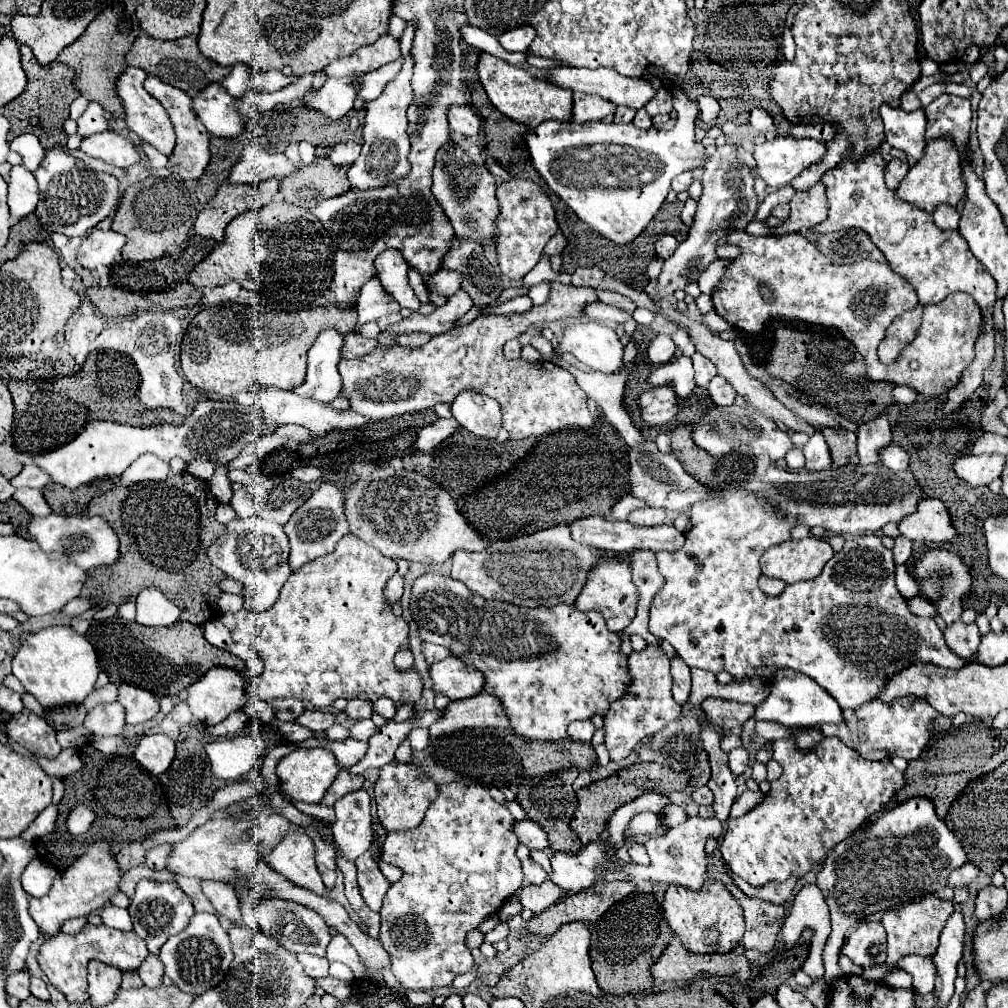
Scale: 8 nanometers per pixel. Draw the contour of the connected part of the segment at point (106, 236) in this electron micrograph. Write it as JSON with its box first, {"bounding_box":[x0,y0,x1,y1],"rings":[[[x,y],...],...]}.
{"bounding_box":[77,228,125,270],"rings":[[[95,228],[77,248],[77,262],[87,270],[95,270],[101,264],[111,267],[124,261],[121,254],[123,246],[125,246],[123,234]]]}

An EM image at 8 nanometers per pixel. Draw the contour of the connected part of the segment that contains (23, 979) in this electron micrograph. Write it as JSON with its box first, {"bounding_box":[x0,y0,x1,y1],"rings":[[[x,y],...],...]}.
{"bounding_box":[7,972,31,1000],"rings":[[[21,972],[21,974],[13,974],[13,978],[9,978],[7,982],[7,992],[11,996],[17,996],[21,1000],[29,998],[31,992],[29,992],[29,972]]]}

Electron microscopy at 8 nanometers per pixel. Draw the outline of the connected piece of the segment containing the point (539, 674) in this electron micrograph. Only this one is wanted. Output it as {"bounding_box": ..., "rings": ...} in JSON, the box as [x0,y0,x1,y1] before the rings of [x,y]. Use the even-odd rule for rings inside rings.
{"bounding_box":[411,574,633,740],"rings":[[[425,574],[415,580],[411,612],[425,642],[449,646],[457,658],[477,666],[477,670],[485,674],[485,692],[501,698],[511,726],[523,738],[563,740],[569,722],[591,720],[595,714],[603,716],[633,684],[627,656],[621,652],[621,638],[607,630],[599,612],[581,612],[569,604],[557,604],[553,608],[523,608],[485,600],[473,594],[465,584],[441,574]]]}

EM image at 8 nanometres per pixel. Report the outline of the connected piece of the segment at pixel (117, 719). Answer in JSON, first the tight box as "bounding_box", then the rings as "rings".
{"bounding_box":[83,702,125,736],"rings":[[[119,702],[97,704],[87,712],[83,726],[93,736],[119,736],[125,730],[125,708]]]}

